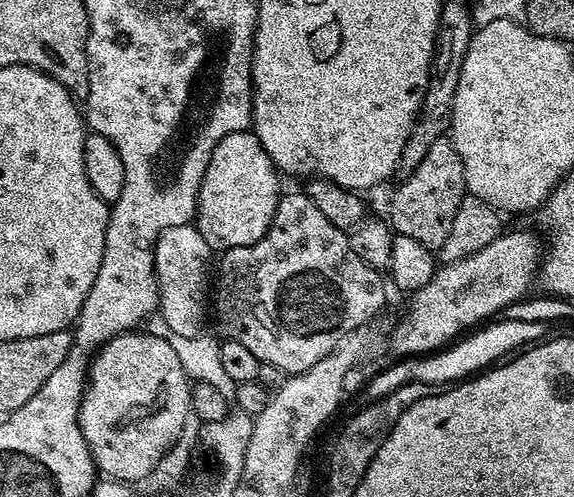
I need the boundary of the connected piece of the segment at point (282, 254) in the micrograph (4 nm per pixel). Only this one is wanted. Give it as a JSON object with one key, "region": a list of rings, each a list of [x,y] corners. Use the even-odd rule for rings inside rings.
{"region":[[[302,190],[295,191],[292,195],[284,194],[280,198],[269,229],[256,243],[248,247],[228,247],[222,255],[223,260],[219,263],[219,280],[216,283],[214,280],[213,283],[213,315],[215,311],[215,323],[219,326],[220,336],[223,339],[241,341],[241,345],[245,345],[245,349],[249,349],[249,353],[253,353],[253,357],[257,357],[260,363],[277,365],[277,369],[281,369],[287,377],[308,371],[310,367],[317,365],[317,361],[321,361],[321,357],[329,354],[344,337],[366,328],[366,323],[382,309],[383,302],[387,299],[387,291],[383,288],[384,276],[369,265],[365,265],[365,261],[361,261],[361,257],[353,253],[348,232],[337,229],[337,225],[333,225],[333,221],[329,221],[329,217],[325,217],[325,213],[321,213],[321,209],[317,209],[317,205],[313,205],[311,198]]]}

